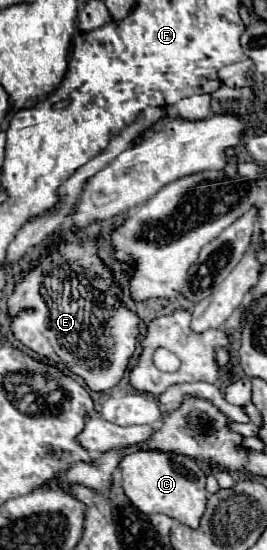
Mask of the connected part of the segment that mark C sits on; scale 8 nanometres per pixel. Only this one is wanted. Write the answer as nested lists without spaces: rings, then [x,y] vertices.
[[[136,451],[122,459],[122,487],[126,497],[146,515],[164,513],[182,525],[196,529],[206,509],[206,473],[202,467],[184,455],[162,451]]]

